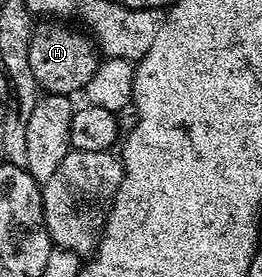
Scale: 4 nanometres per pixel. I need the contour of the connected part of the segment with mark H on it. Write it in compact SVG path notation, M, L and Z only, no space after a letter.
M44 21L32 32L28 46L30 53L30 73L34 73L36 84L41 92L49 95L67 95L69 97L83 92L84 87L94 77L98 52L96 44L83 30L60 21Z

